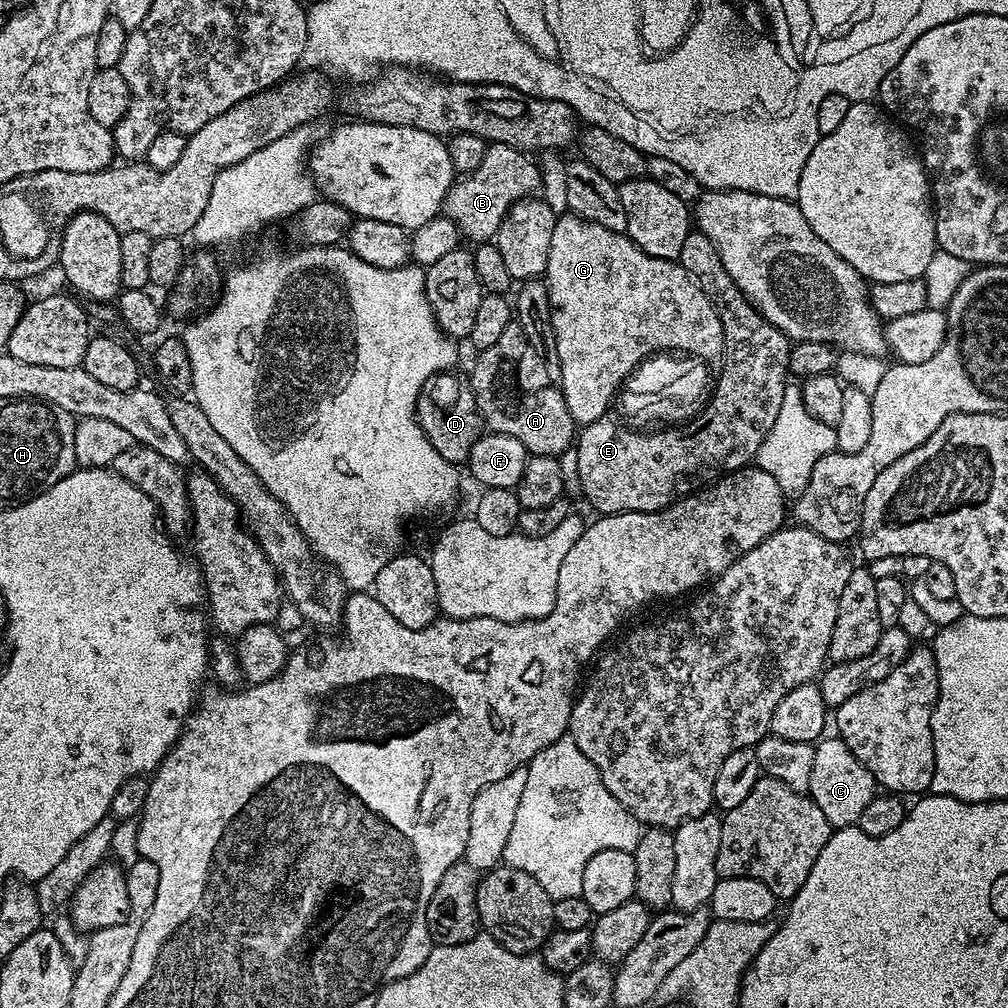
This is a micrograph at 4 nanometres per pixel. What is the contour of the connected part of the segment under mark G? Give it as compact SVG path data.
M565 214L556 221L554 234L550 234L546 283L560 363L558 387L577 425L599 420L609 411L609 392L627 381L632 364L645 352L665 345L692 348L705 356L719 351L720 324L713 315L714 306L692 273L675 260L646 254L624 232L598 226L579 214Z

